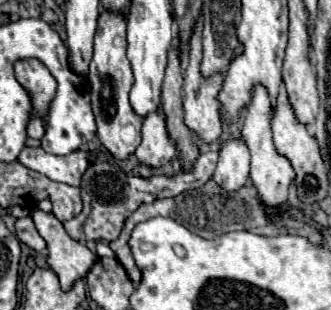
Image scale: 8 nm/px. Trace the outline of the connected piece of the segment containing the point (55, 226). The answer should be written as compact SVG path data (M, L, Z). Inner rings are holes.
M34 208L30 216L36 224L36 230L48 244L48 266L58 274L60 286L66 292L76 280L86 278L98 256L90 252L86 244L72 240L54 214Z

